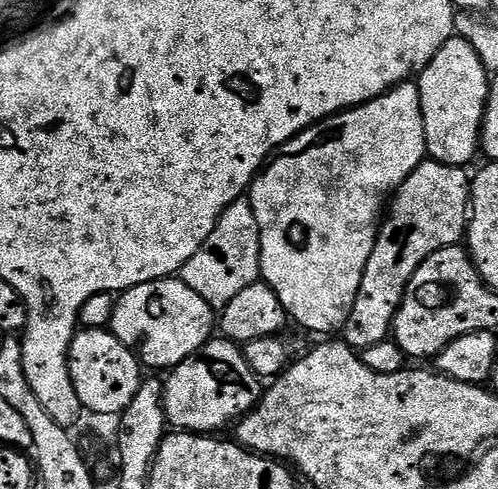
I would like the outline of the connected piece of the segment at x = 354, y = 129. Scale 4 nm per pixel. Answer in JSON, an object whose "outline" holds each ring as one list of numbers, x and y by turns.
{"outline":[[406,81,390,88,374,99,351,107,348,111,339,111,314,123,305,131,301,131,293,139,288,139,283,146,277,148,275,154,266,162,263,170,253,181,253,186,247,192,249,204,253,206,255,221,259,225,261,234,261,274,260,278,279,297,286,316,293,319,305,331,314,331,317,337,329,337,332,331,340,332,349,320,351,309,355,305,355,297,359,293,359,285,363,281,363,273,367,269,367,261,375,249,378,230,383,222,383,208,387,200,396,192,398,187,420,163,426,162,425,130,423,129,423,109,421,108,421,94,416,82]]}

